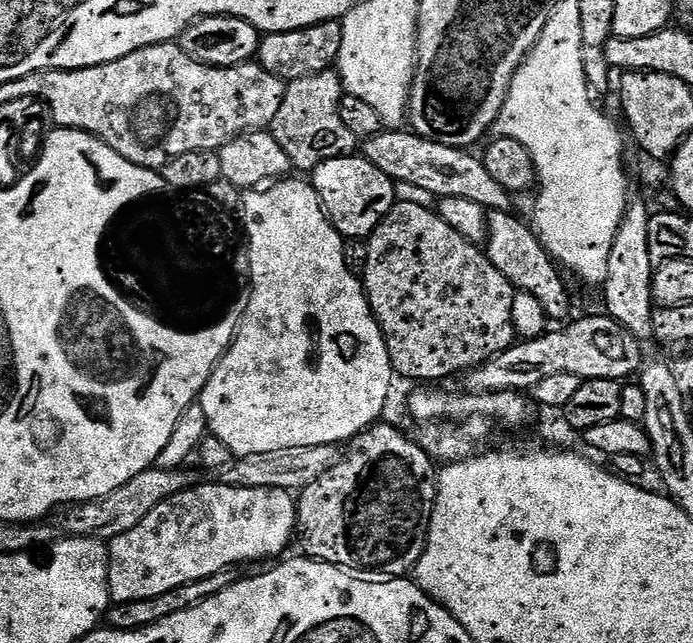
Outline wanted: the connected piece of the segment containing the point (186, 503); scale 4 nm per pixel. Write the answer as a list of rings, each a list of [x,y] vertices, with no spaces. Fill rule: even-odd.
[[[213,482],[213,484],[197,483],[195,486],[186,489],[185,492],[174,494],[166,502],[154,506],[134,530],[126,530],[126,534],[118,534],[108,544],[108,595],[112,604],[125,604],[126,602],[138,602],[142,598],[158,598],[158,594],[166,594],[166,590],[174,590],[178,586],[186,586],[190,582],[198,582],[202,578],[210,578],[219,572],[227,572],[233,566],[231,564],[248,564],[251,560],[268,560],[271,556],[276,556],[288,543],[293,543],[296,532],[296,506],[292,492],[287,492],[281,488],[235,488],[229,484]]]

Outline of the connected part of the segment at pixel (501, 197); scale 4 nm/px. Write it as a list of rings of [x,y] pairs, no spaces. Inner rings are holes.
[[[381,130],[377,136],[371,140],[363,141],[362,155],[370,162],[370,166],[378,166],[382,174],[386,174],[397,185],[409,184],[412,188],[417,188],[420,192],[429,192],[435,198],[444,199],[446,197],[467,198],[472,202],[477,202],[489,211],[507,212],[511,209],[511,193],[487,173],[483,161],[467,149],[460,149],[450,146],[442,146],[433,140],[422,138],[417,132],[411,130]]]

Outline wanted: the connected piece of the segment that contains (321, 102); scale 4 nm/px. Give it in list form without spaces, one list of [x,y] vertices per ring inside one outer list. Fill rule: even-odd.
[[[336,70],[310,74],[285,87],[282,106],[278,106],[278,114],[274,114],[270,131],[278,146],[286,150],[286,158],[290,158],[293,169],[301,168],[304,171],[301,173],[310,174],[330,158],[351,156],[357,151],[356,136],[342,123],[340,103],[345,94],[340,73]]]

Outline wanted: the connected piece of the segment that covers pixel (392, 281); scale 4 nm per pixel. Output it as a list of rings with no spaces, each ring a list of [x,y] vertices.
[[[401,199],[392,207],[390,214],[386,214],[386,218],[382,218],[382,222],[372,231],[371,236],[367,237],[367,241],[370,258],[366,258],[366,270],[362,277],[364,293],[368,295],[372,316],[378,322],[384,335],[386,350],[390,354],[392,371],[397,377],[405,376],[408,380],[424,380],[420,382],[440,382],[436,380],[444,380],[447,376],[454,375],[455,372],[463,374],[470,368],[477,368],[479,364],[484,364],[490,358],[502,354],[507,348],[517,343],[518,337],[512,317],[516,289],[513,288],[510,281],[502,278],[500,271],[494,270],[494,266],[488,261],[485,249],[471,244],[466,238],[462,238],[462,234],[458,234],[458,230],[454,230],[454,226],[450,226],[442,219],[439,211],[432,209],[431,212],[424,204],[415,204],[412,200]]]

